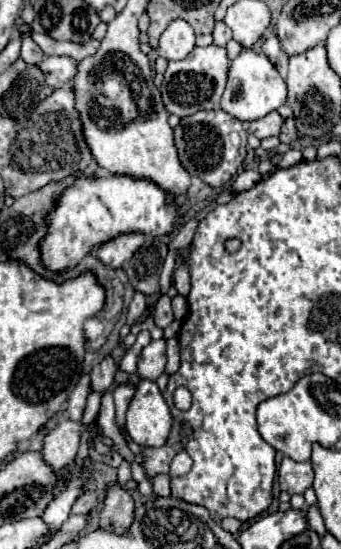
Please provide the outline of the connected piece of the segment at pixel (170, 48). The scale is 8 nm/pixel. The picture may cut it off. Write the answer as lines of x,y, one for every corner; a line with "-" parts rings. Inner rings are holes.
174,20
160,38
158,54
166,60
182,60
194,50
194,30
184,20

